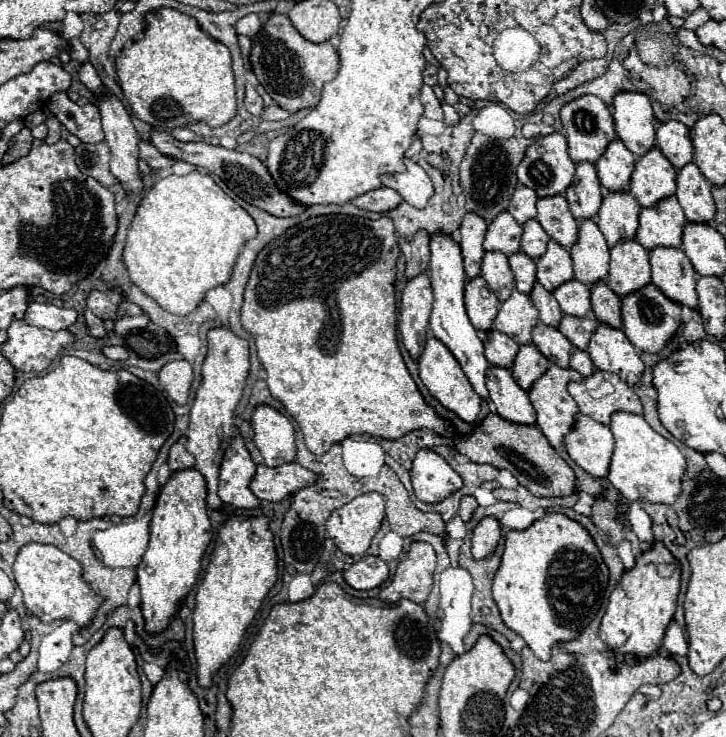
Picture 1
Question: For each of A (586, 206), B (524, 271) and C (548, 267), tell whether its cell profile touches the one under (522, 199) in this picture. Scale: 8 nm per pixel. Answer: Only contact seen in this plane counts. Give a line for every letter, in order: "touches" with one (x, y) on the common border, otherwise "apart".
A: apart
B: apart
C: apart

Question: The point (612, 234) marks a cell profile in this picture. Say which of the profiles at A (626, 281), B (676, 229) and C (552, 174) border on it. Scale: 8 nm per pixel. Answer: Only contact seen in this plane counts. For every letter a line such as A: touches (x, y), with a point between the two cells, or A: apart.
A: touches (622, 240)
B: touches (638, 222)
C: apart

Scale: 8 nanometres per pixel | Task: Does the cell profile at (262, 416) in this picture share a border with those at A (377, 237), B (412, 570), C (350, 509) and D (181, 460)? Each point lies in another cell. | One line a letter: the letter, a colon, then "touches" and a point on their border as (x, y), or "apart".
A: touches (292, 420)
B: apart
C: apart
D: apart

